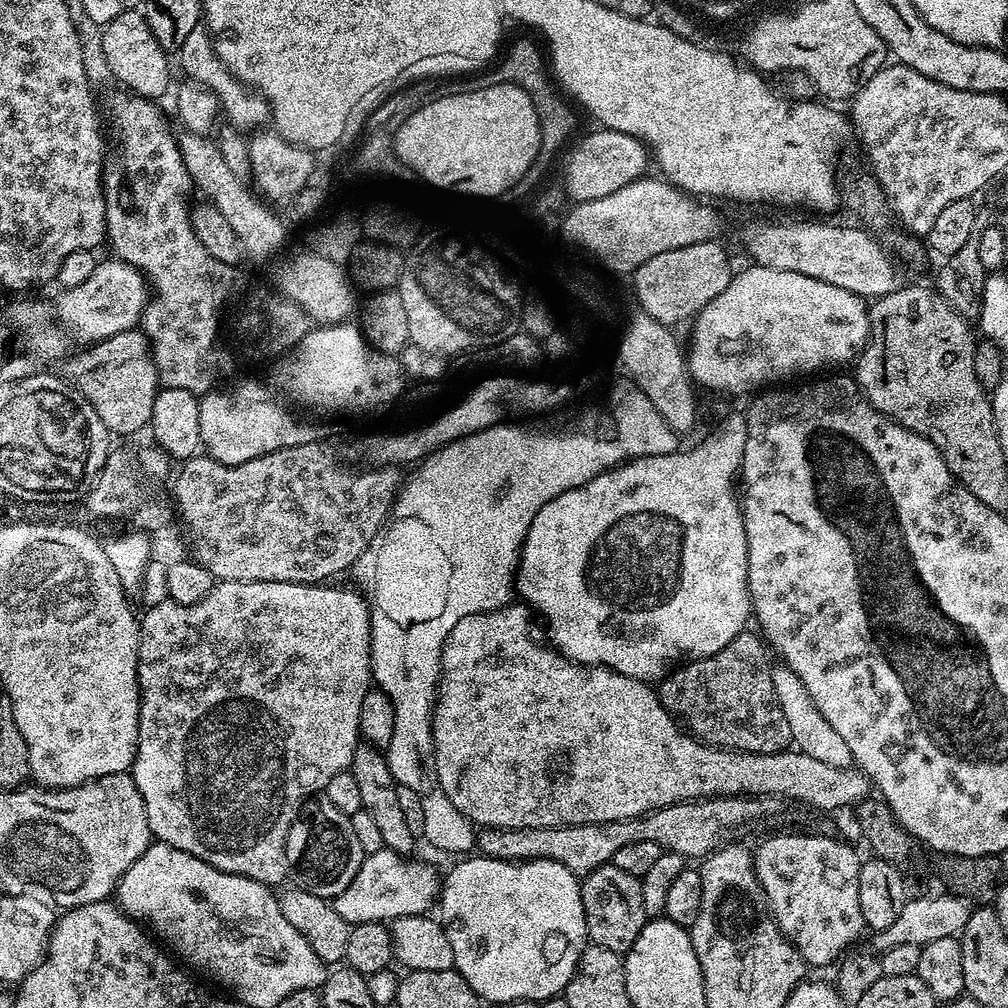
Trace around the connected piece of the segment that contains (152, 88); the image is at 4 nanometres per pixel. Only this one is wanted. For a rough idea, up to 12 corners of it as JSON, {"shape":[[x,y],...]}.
{"shape":[[143,11],[103,25],[100,46],[129,92],[160,98],[169,53]]}

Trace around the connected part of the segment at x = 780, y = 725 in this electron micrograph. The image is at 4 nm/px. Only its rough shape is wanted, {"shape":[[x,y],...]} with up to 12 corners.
{"shape":[[755,631],[659,681],[660,703],[725,750],[794,739]]}

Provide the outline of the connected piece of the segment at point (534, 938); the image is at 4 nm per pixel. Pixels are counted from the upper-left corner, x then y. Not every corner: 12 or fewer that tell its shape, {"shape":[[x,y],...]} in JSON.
{"shape":[[460,858],[455,970],[484,1002],[548,1000],[589,947],[553,860]]}

